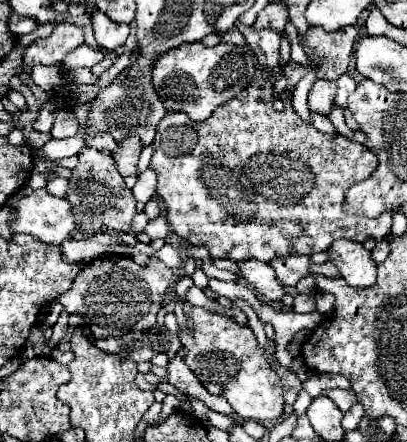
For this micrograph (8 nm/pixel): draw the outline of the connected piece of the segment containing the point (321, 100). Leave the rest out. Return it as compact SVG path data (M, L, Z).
M316 81L308 95L308 107L312 113L328 115L332 109L332 101L336 95L336 81Z

